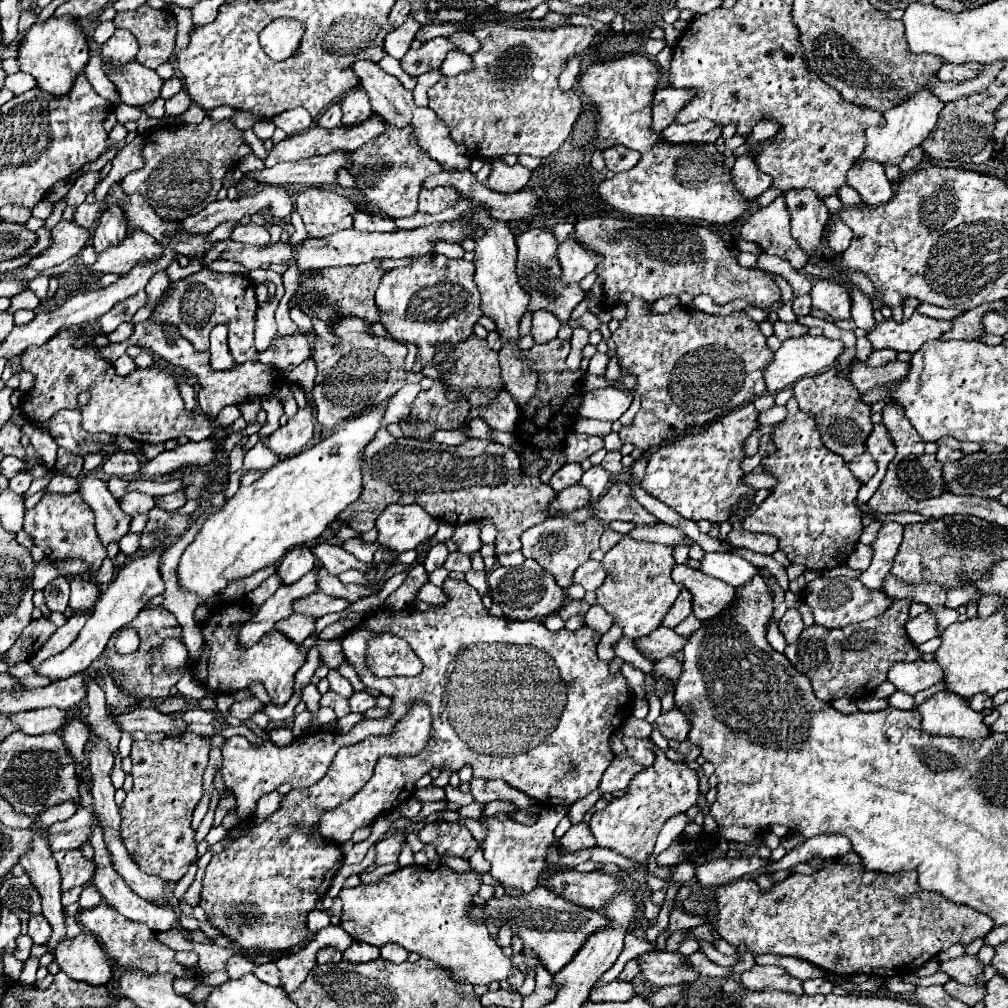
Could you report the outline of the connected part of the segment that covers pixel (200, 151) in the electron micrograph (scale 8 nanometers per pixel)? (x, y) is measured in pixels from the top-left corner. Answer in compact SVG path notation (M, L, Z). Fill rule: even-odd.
M206 117L200 125L168 123L146 137L142 153L146 165L126 175L120 185L126 195L140 193L162 219L182 221L216 201L224 175L248 153L252 149L244 143L242 131L236 129L232 119L216 123Z

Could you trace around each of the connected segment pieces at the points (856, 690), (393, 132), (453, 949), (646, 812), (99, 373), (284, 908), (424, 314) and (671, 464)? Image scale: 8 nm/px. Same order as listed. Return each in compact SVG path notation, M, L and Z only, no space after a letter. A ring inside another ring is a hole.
M892 599L890 609L874 619L848 625L842 629L826 629L822 625L806 627L798 641L788 645L784 655L788 661L812 681L814 695L820 701L834 701L838 697L851 698L852 700L869 697L872 693L872 679L878 677L878 685L886 681L888 669L898 661L924 661L934 660L934 654L920 653L908 635L904 633L904 625L908 623L908 607L910 601L906 599Z
M390 127L380 137L356 149L352 153L352 159L354 159L354 165L350 167L350 173L356 177L360 193L366 195L366 199L390 219L414 215L418 211L420 183L426 177L442 171L438 161L428 159L426 153L422 153L422 149L416 145L416 141L412 139L412 129Z
M426 865L402 867L374 883L360 883L356 887L342 889L338 893L338 897L342 899L340 927L350 933L352 939L374 947L384 947L386 943L400 943L406 951L414 951L420 957L438 963L442 969L448 969L456 977L456 981L488 986L492 981L510 979L512 989L518 989L524 983L524 975L518 969L512 969L512 959L502 953L502 949L490 937L486 925L480 925L480 921L472 921L468 913L468 907L474 905L474 895L478 893L480 885L482 877L476 871L456 873L448 865L438 865L436 869L430 869Z
M656 747L656 761L652 767L640 771L628 785L626 797L612 799L606 809L596 811L590 821L590 831L596 837L598 847L608 847L638 863L648 863L656 837L662 825L678 813L686 813L698 801L698 775L684 763L668 761L668 757Z
M64 331L52 337L44 347L26 349L22 355L22 367L36 379L34 389L22 399L22 411L42 431L48 431L46 423L60 409L80 409L82 427L88 433L126 435L140 443L166 443L168 439L178 439L180 435L188 437L190 441L200 441L212 437L216 429L226 429L240 417L236 405L224 407L214 419L200 411L186 411L172 375L150 367L136 369L134 373L120 377L112 369L112 363L98 355L92 343L88 347L74 349L72 341L76 337L78 335L72 331ZM68 375L74 375L74 379L66 381ZM82 391L90 393L90 403L84 407L80 407L76 401L76 395Z
M414 703L410 713L396 725L394 733L388 737L368 737L356 745L342 747L332 765L328 767L326 775L312 787L306 789L292 789L284 795L280 807L266 817L260 825L252 825L250 833L238 835L226 843L224 851L214 855L206 867L206 875L202 881L200 891L200 907L206 911L208 923L218 929L222 935L230 937L234 945L244 949L244 953L284 953L304 941L314 937L308 931L308 913L316 909L316 903L326 895L332 877L342 867L344 855L342 851L326 851L328 847L338 847L336 843L328 841L318 833L318 823L322 813L328 809L336 809L344 801L348 801L370 777L378 757L382 755L408 755L418 753L424 749L432 729L432 717L424 703Z
M426 253L424 257L412 259L408 267L392 269L382 277L380 289L376 291L376 305L384 311L382 315L382 325L398 339L406 343L414 343L418 347L418 361L426 365L432 359L432 345L436 347L438 343L450 341L458 343L466 337L472 335L474 325L478 319L484 315L480 309L480 291L478 285L474 285L475 265L472 261L464 259L448 259L444 255L436 253Z
M746 403L714 421L708 429L690 431L676 441L666 441L650 455L640 487L686 519L728 521L732 509L748 509L754 503L756 489L744 483L746 473L740 469L740 463L746 459L746 437L750 437L756 427L758 411L752 403Z

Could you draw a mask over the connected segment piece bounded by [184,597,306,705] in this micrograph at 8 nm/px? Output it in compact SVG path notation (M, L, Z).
M244 597L224 601L212 607L210 615L200 623L204 635L204 649L200 651L200 657L196 657L196 661L192 661L190 657L184 669L188 669L194 681L198 681L202 687L206 685L206 689L214 693L236 693L246 689L246 685L250 685L254 679L258 679L264 683L274 705L286 705L294 693L294 677L306 661L306 651L300 649L294 641L288 641L276 629L268 631L256 645L244 649L238 643L238 631L232 631L230 627L236 623L244 625L246 621L252 621L252 613L250 603Z

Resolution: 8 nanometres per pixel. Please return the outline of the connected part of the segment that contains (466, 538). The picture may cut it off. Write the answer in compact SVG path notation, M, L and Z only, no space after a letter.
M464 523L460 527L456 527L452 541L458 545L460 553L474 553L480 551L482 543L480 543L480 531L478 531L478 523Z

